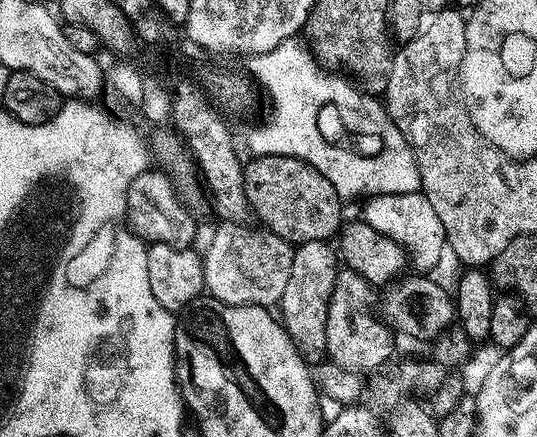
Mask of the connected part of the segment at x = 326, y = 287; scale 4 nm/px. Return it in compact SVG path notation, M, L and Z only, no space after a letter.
M314 240L298 245L291 254L289 282L285 282L285 292L277 305L278 311L283 311L281 323L287 335L295 348L311 362L318 358L319 352L321 356L325 348L327 304L337 275L335 260L337 264L337 252L330 243Z

